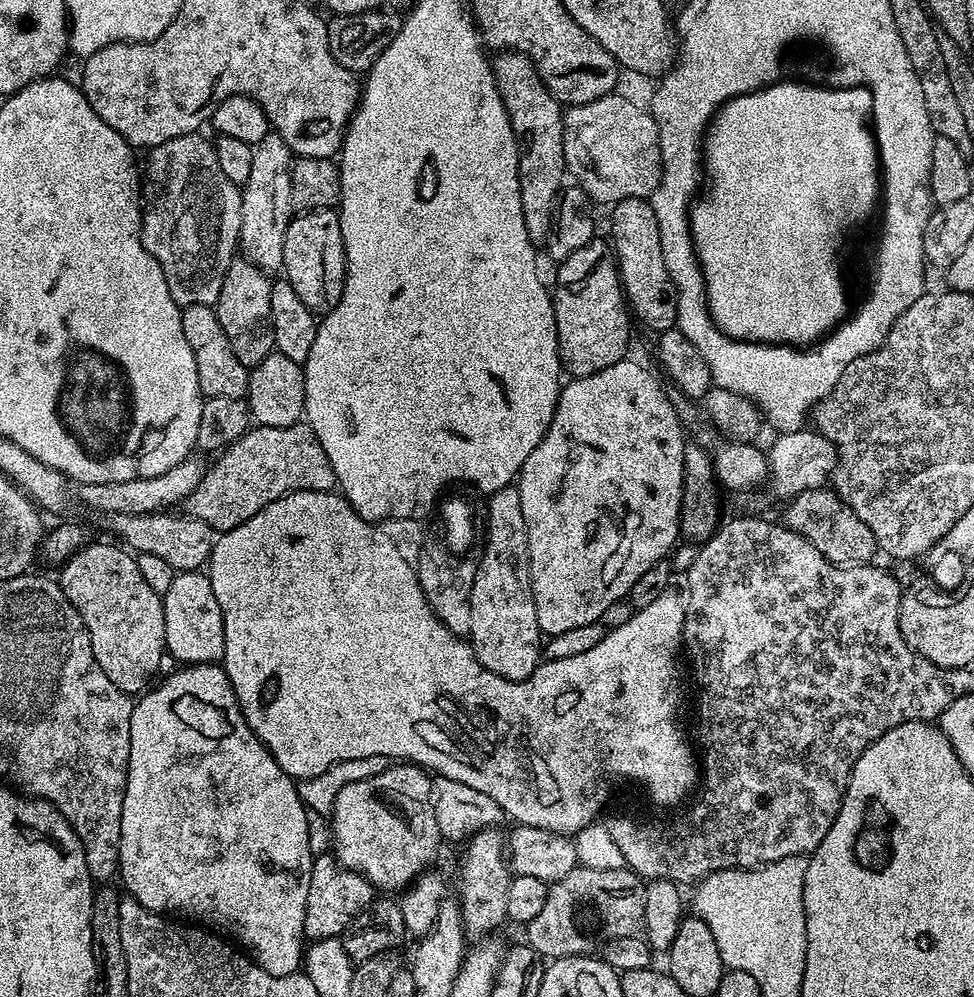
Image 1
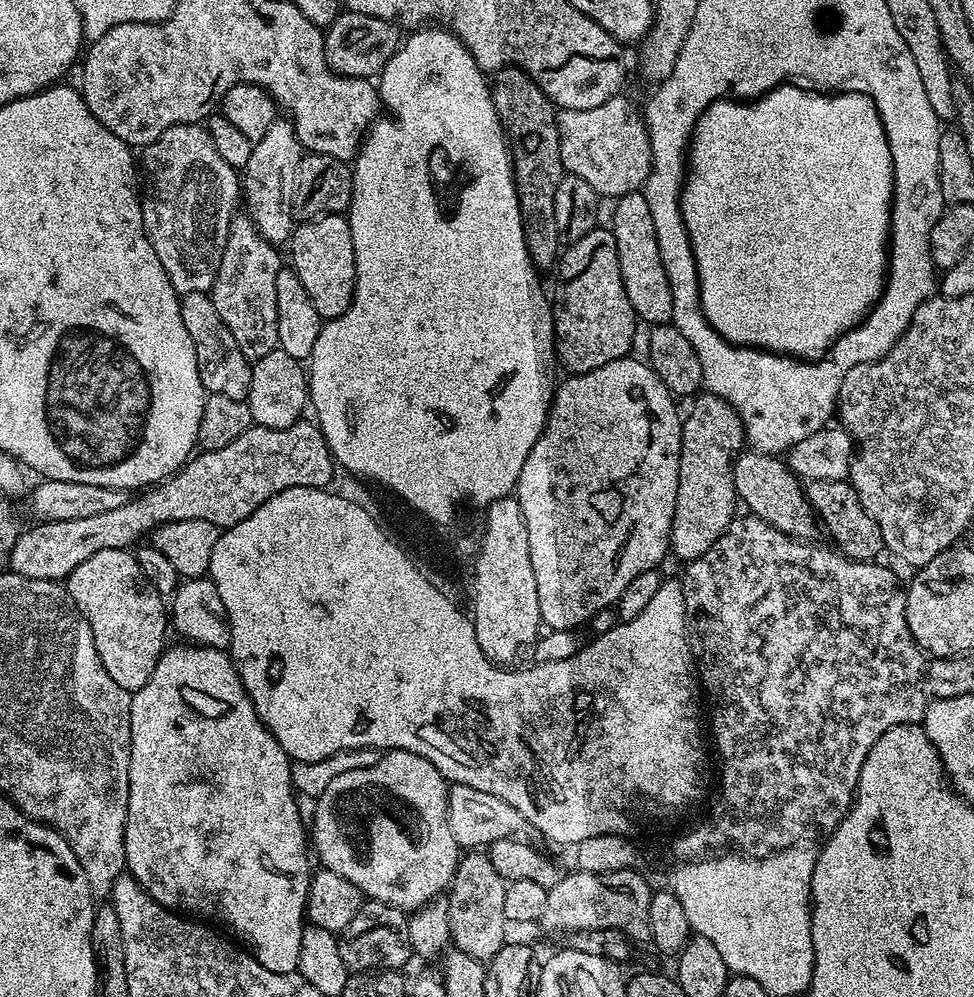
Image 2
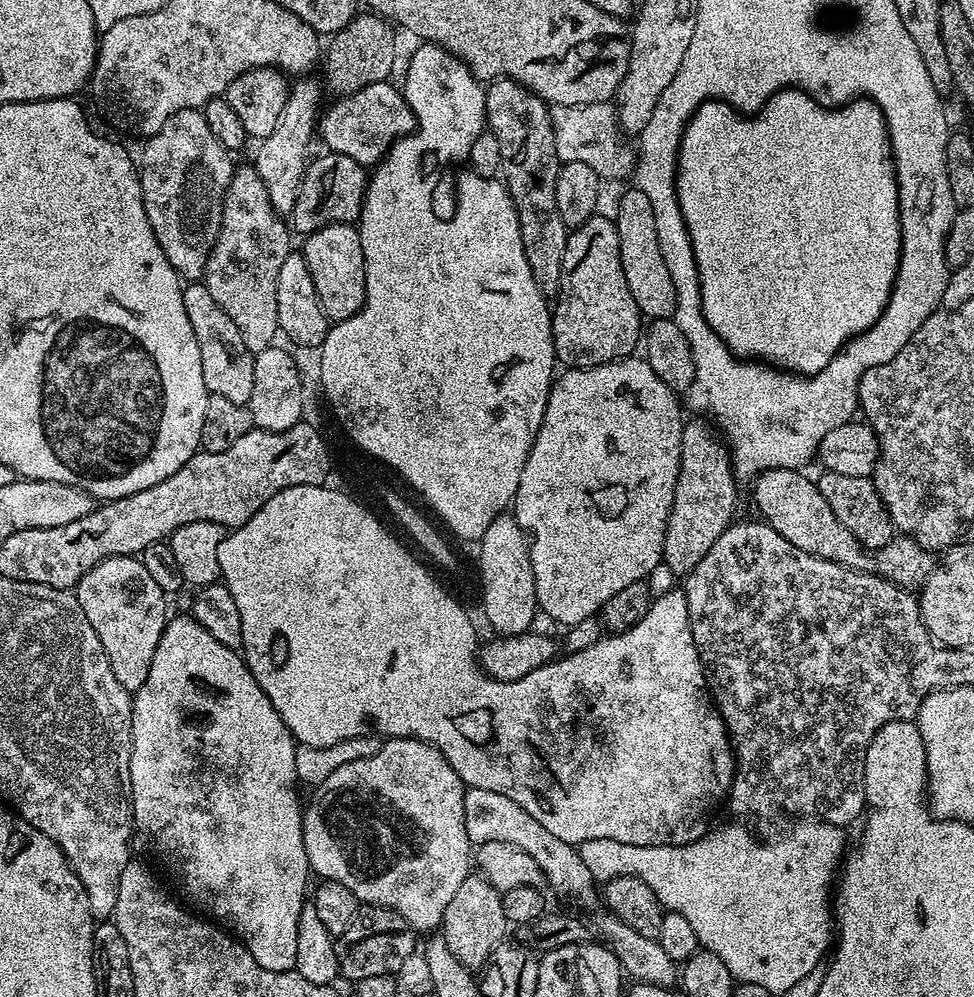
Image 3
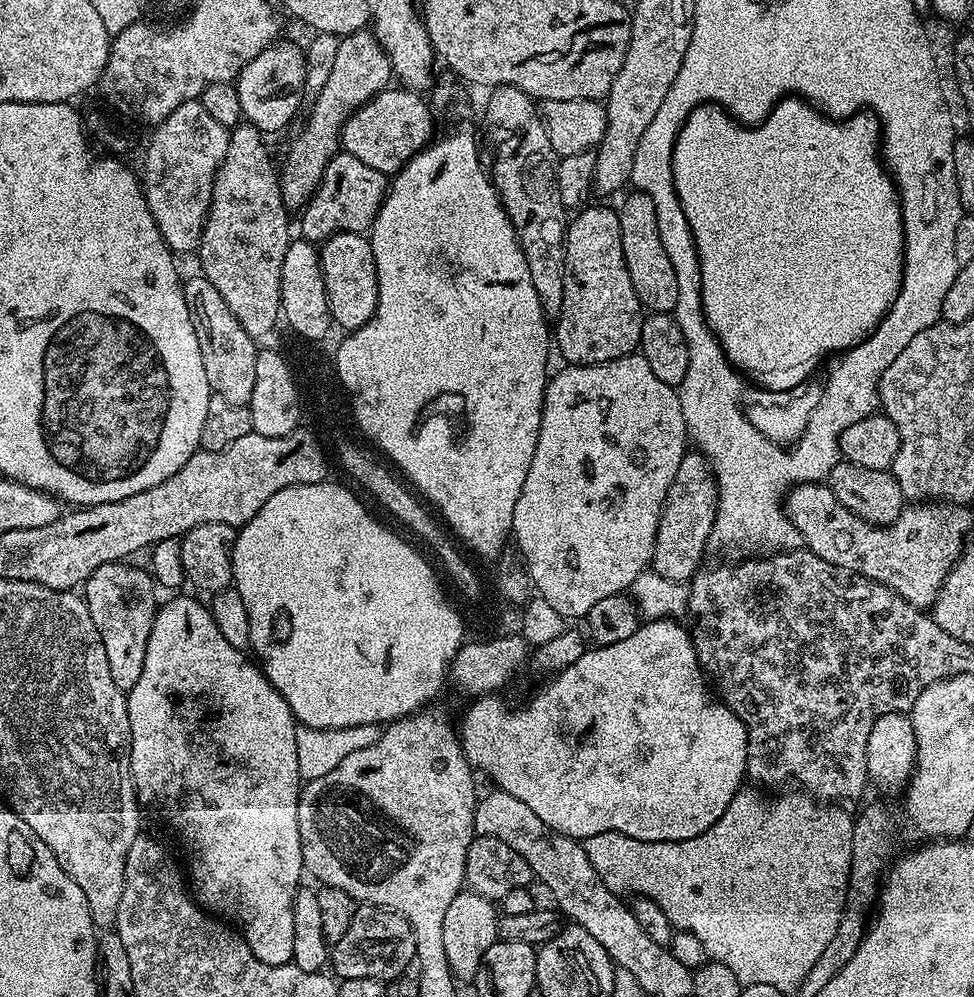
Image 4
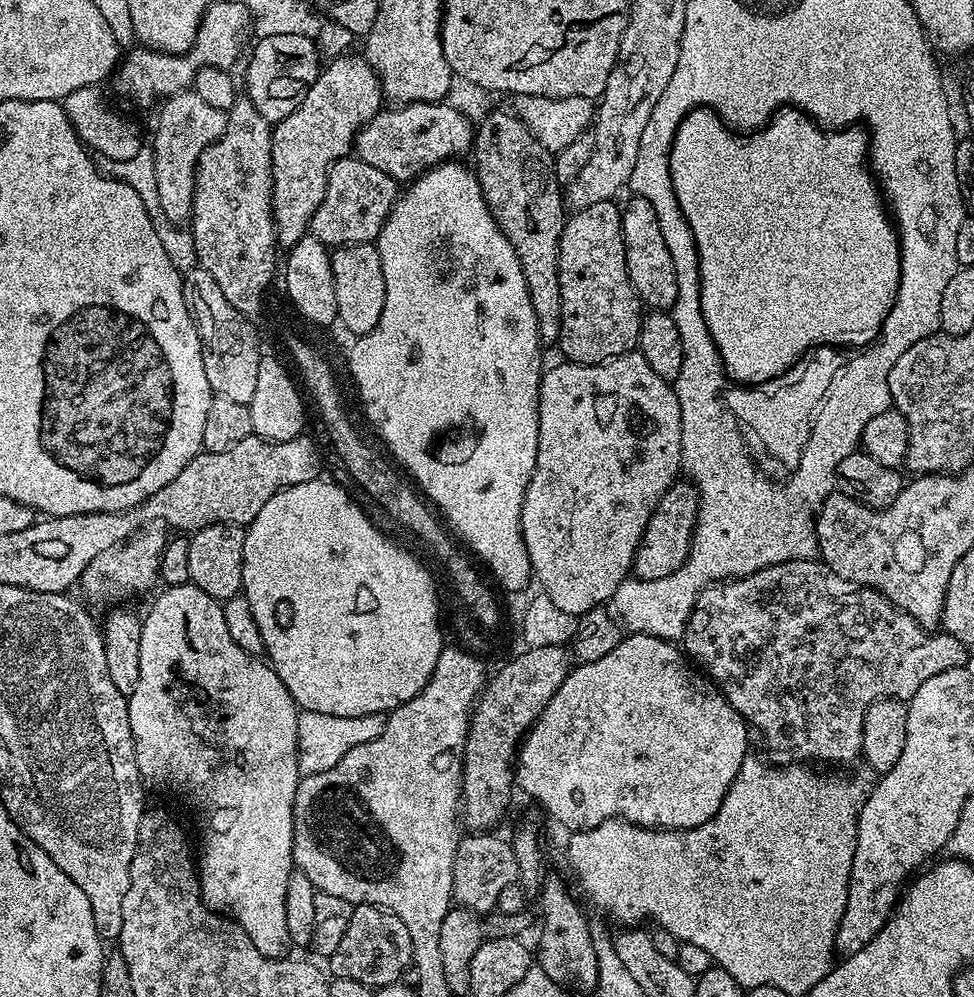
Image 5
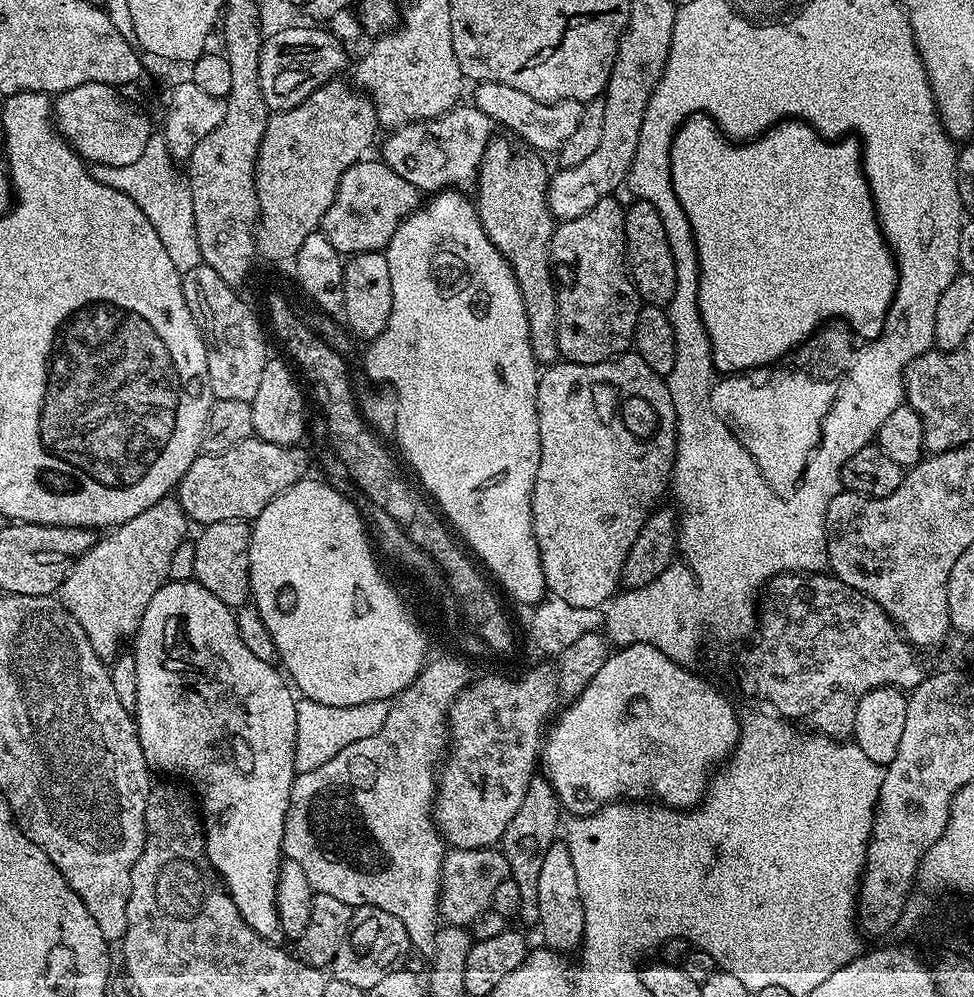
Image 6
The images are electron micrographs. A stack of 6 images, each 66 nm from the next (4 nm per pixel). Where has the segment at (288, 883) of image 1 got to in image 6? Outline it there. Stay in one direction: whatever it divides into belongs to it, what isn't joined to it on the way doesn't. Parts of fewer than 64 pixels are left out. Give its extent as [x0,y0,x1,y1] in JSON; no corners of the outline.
[134,579,298,941]

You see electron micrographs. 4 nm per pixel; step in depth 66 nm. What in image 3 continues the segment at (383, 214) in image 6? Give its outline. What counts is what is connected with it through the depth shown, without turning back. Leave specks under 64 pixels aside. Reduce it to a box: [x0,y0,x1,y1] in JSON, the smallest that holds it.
[290,151,369,238]

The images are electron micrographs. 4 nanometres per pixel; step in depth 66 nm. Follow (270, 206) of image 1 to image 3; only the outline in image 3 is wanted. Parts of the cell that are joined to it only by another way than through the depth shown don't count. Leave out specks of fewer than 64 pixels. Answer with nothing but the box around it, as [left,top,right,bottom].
[254,78,322,214]

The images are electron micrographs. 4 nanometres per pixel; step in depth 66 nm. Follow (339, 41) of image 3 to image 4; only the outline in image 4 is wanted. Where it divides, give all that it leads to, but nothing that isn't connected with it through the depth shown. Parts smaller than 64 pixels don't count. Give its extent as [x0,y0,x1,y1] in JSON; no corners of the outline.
[279,31,393,210]

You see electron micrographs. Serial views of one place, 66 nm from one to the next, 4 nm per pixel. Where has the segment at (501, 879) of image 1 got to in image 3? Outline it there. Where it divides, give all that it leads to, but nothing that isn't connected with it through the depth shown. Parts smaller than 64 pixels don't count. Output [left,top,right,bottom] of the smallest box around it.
[440,874,508,969]

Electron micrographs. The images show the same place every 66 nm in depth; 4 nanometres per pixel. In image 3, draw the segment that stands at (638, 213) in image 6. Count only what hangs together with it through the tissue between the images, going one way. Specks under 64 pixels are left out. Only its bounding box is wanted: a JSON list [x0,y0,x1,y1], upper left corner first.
[614,188,676,321]

